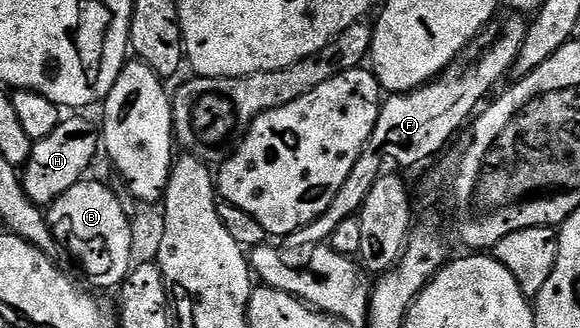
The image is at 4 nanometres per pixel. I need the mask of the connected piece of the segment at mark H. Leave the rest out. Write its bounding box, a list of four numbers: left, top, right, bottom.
[23,117,103,205]

